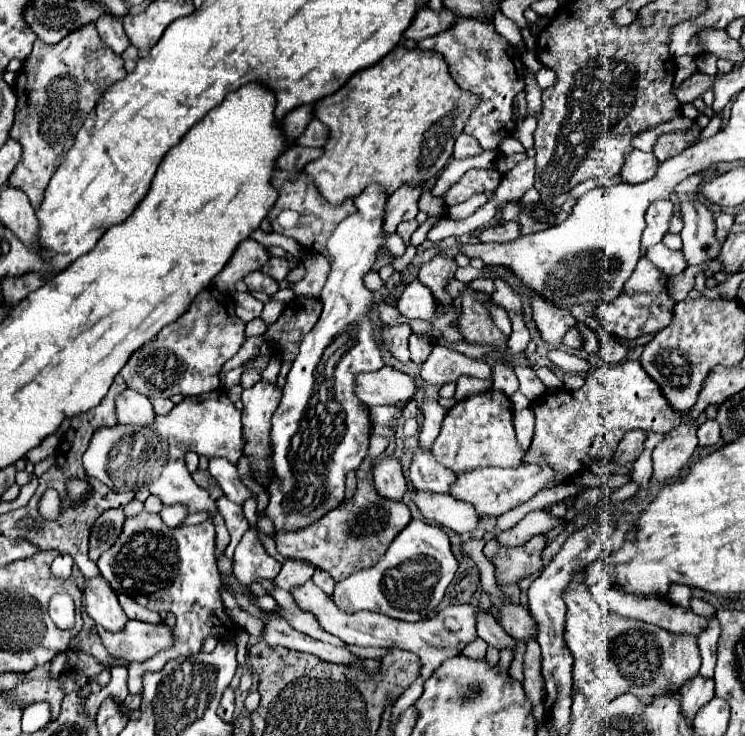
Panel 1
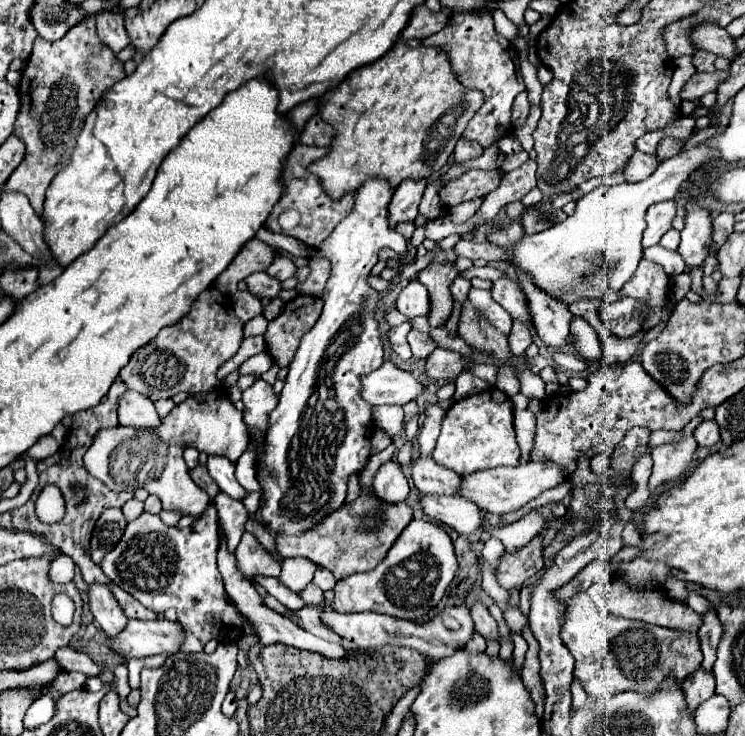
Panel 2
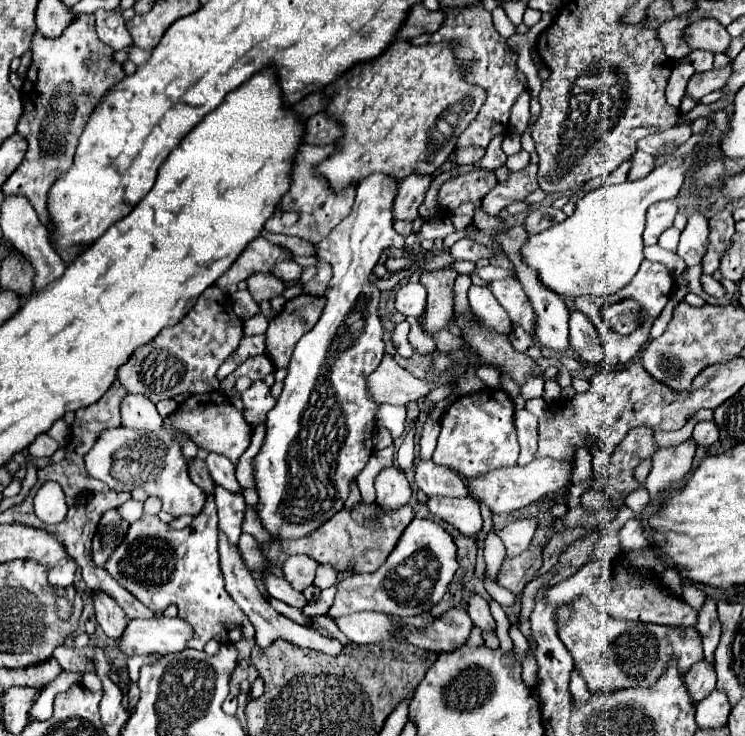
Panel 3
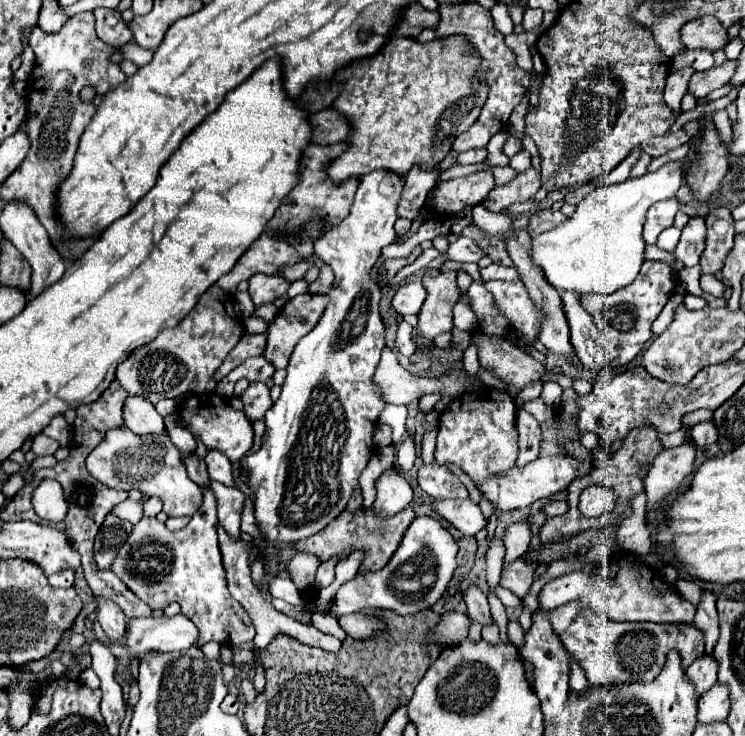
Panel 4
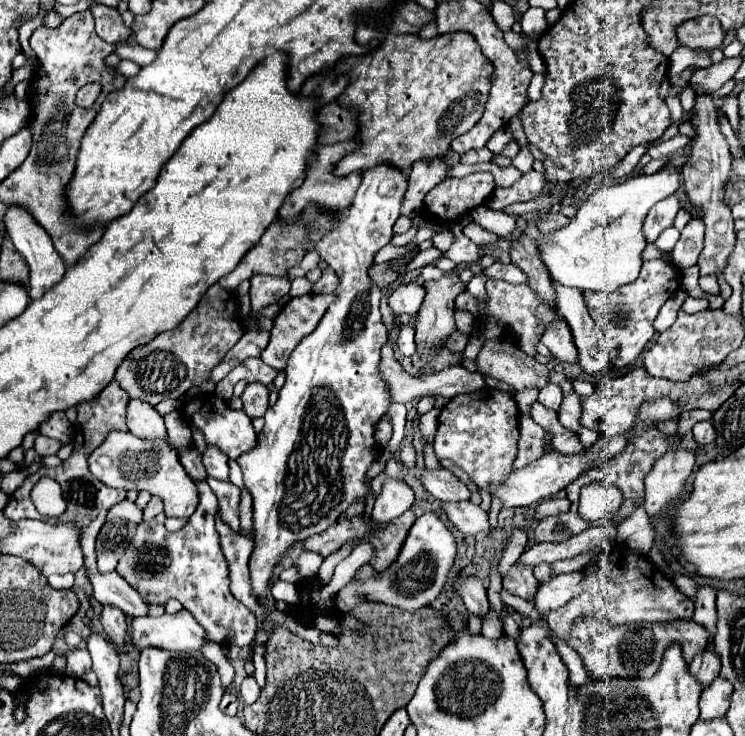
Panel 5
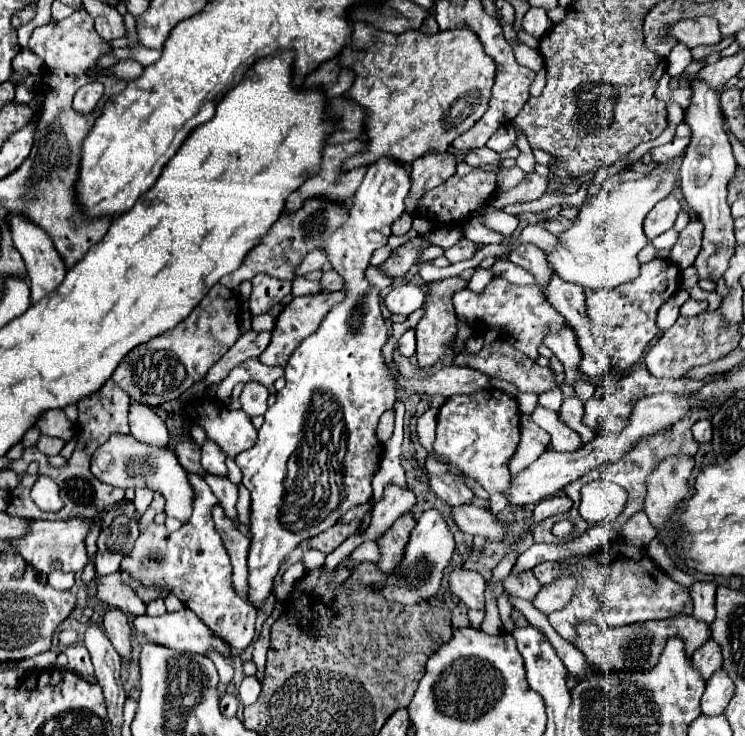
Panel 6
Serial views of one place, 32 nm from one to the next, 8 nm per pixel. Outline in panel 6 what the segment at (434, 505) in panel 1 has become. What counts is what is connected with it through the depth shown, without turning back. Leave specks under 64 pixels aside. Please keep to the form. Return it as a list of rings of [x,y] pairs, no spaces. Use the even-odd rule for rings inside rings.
[[[462,504],[462,506],[454,506],[450,510],[452,520],[456,522],[456,526],[462,532],[468,532],[472,536],[482,534],[484,538],[490,540],[500,540],[506,534],[506,526],[500,524],[496,518],[492,518],[492,514],[484,508],[478,508],[474,504]]]

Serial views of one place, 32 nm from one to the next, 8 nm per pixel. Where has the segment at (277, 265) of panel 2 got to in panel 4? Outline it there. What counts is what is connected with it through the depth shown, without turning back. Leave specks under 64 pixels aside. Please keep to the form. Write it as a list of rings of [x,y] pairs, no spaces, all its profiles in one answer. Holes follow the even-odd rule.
[[[296,262],[296,264],[292,264],[292,266],[284,266],[278,274],[280,274],[282,278],[288,278],[290,282],[294,282],[294,280],[300,280],[310,266],[312,266],[310,262]]]

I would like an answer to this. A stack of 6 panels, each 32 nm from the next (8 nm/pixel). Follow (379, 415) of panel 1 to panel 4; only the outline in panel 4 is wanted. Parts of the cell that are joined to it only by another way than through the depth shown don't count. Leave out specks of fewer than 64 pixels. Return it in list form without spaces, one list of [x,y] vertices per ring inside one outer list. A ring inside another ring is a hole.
[[[386,404],[384,410],[378,416],[378,422],[380,424],[388,424],[392,428],[392,440],[396,444],[406,434],[406,428],[404,428],[404,424],[406,424],[406,406]]]

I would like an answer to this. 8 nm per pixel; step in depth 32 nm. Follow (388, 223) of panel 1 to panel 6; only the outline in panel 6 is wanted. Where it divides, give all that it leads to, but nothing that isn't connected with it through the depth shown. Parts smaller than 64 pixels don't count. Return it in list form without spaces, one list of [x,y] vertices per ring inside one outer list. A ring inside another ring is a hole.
[[[444,152],[444,154],[426,154],[422,158],[418,158],[416,162],[412,162],[412,170],[410,170],[410,194],[406,200],[406,214],[412,216],[412,212],[416,212],[416,200],[420,200],[420,196],[432,188],[436,188],[438,184],[444,184],[456,170],[456,162],[454,156]]]

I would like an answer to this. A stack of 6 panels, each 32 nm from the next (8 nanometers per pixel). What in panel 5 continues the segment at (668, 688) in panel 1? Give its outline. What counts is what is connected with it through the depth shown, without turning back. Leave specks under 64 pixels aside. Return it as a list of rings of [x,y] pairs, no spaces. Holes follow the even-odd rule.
[[[586,616],[572,624],[570,634],[564,642],[576,650],[588,670],[590,680],[612,680],[612,678],[648,678],[658,672],[662,654],[670,644],[680,644],[686,664],[692,662],[696,652],[702,652],[708,644],[708,632],[692,620],[674,622],[632,622],[632,624],[608,624]]]

